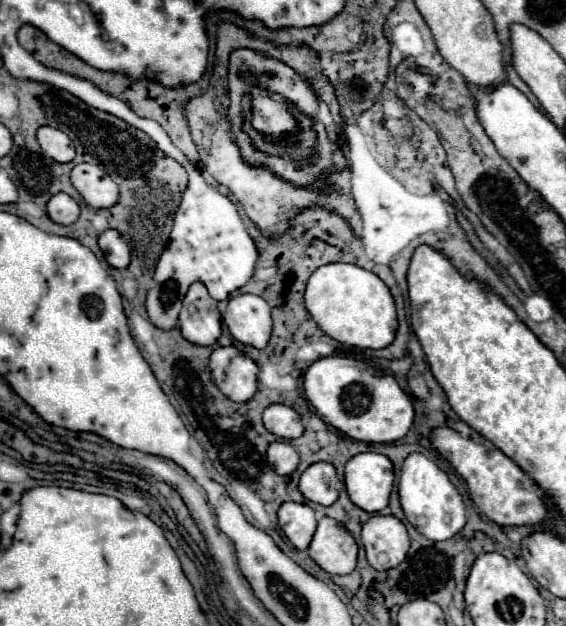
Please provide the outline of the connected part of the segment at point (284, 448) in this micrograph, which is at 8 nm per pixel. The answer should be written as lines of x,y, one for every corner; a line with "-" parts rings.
286,441
270,443
266,457
268,457
270,469
276,471
278,475
290,475
298,467
298,461
300,461
296,447

